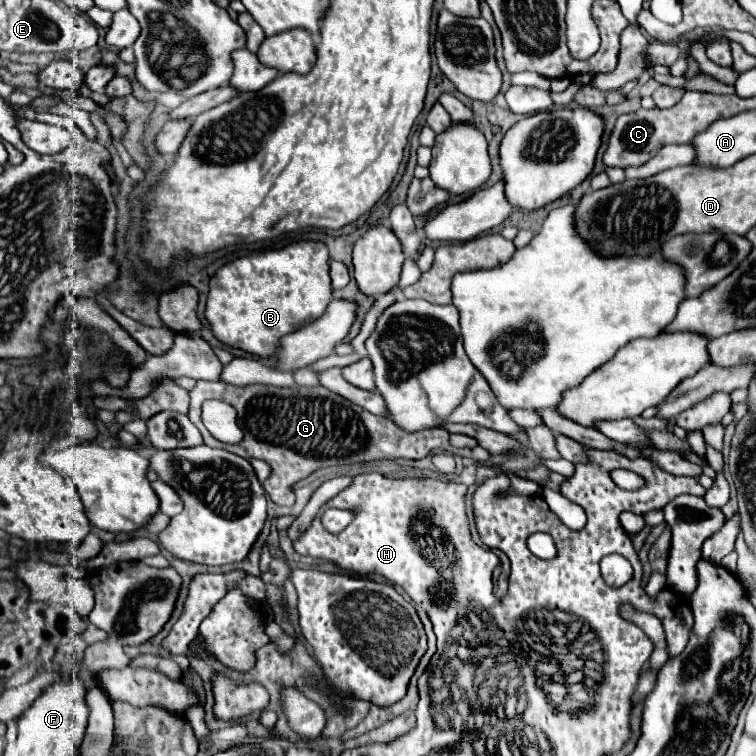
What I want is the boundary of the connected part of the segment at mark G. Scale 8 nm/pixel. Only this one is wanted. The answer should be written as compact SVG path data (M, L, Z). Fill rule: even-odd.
M198 380L190 390L190 410L188 416L196 428L200 428L204 444L210 446L210 434L200 422L200 406L208 398L218 398L232 404L238 410L240 426L244 430L244 440L240 444L226 444L224 448L236 454L252 454L252 458L260 458L268 462L272 468L270 478L262 484L272 502L280 506L294 504L294 492L290 486L314 470L326 464L358 464L372 460L390 460L390 458L408 458L420 460L436 450L446 450L452 454L468 456L472 460L486 462L490 460L490 452L482 446L476 448L452 448L450 434L444 428L422 430L420 434L402 434L396 430L392 422L384 416L370 414L368 410L348 402L346 398L324 390L322 386L314 388L276 388L276 386L232 386L222 380L208 382Z

